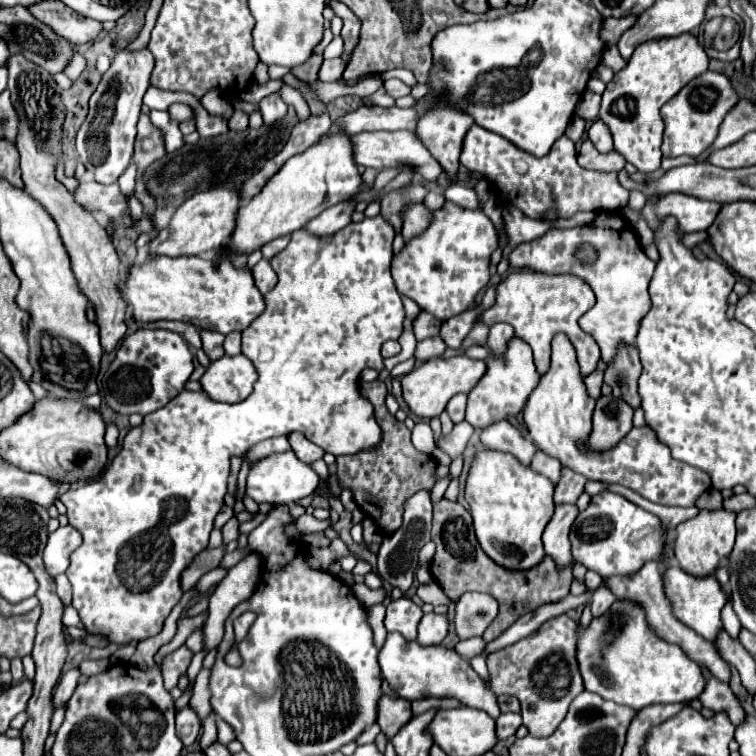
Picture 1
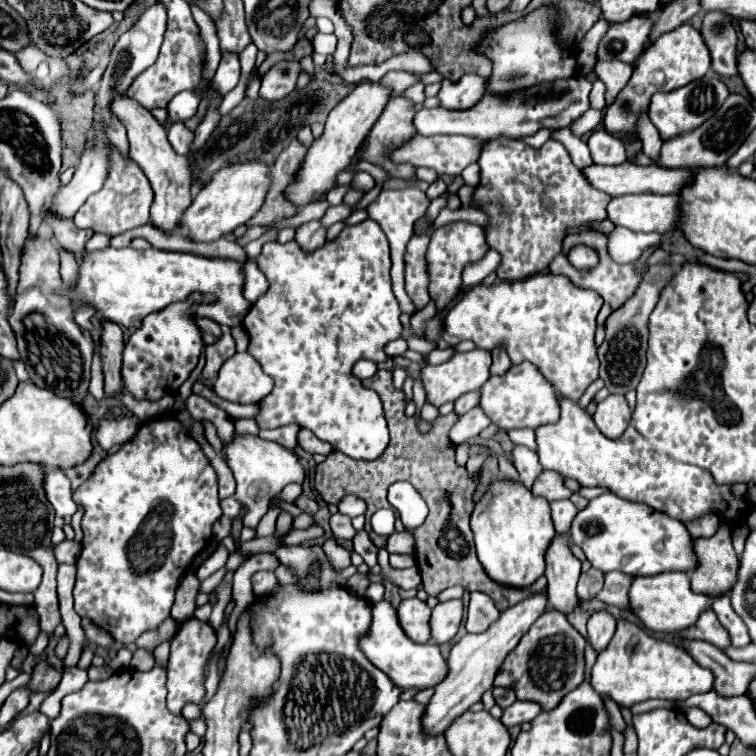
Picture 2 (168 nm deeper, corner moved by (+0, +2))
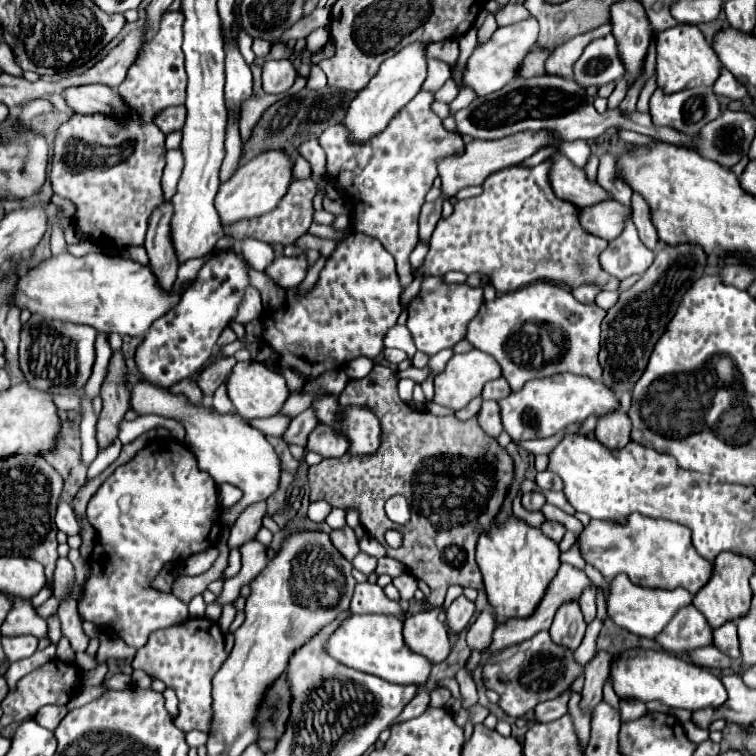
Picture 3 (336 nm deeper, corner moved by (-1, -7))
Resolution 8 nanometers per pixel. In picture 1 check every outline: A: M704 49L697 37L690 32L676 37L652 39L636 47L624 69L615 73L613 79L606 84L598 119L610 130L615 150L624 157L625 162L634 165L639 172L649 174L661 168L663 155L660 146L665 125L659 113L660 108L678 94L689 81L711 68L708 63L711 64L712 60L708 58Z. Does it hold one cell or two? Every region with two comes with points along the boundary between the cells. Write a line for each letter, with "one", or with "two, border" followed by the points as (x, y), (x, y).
A: one

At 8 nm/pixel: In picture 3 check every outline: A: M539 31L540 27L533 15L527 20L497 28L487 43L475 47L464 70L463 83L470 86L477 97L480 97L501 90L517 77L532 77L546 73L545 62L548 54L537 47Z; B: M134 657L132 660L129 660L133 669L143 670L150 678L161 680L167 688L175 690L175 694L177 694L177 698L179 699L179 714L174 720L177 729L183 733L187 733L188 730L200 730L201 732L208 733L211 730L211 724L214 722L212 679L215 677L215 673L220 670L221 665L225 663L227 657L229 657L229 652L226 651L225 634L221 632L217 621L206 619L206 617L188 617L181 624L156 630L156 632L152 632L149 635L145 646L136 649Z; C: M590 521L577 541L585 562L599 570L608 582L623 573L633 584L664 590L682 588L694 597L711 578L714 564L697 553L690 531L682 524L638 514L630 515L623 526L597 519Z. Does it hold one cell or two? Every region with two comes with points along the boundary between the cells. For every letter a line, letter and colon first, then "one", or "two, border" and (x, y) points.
A: two, border (536, 45), (524, 58), (518, 71), (519, 76)
B: one
C: one

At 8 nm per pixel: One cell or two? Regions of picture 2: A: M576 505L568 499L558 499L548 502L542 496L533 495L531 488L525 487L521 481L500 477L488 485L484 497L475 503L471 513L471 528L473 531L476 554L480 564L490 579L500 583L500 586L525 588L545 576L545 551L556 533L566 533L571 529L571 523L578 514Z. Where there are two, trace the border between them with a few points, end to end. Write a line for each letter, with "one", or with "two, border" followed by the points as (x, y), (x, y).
A: two, border (550, 502), (550, 516), (552, 524), (557, 531)

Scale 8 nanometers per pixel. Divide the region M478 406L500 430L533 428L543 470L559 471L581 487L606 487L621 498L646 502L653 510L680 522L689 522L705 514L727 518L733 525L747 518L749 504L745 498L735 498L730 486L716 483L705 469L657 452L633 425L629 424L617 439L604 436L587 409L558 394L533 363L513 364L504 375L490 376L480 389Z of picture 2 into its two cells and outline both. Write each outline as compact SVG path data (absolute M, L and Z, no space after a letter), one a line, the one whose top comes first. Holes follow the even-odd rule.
M528 361L511 365L504 375L490 376L480 389L478 406L491 423L507 432L555 423L560 415L556 388L541 375L536 365Z
M558 394L559 419L555 423L534 428L538 457L543 470L559 471L576 480L581 487L606 487L609 492L637 503L653 507L680 522L695 520L701 515L715 514L731 520L733 525L747 518L749 504L735 498L728 485L720 485L705 469L677 461L653 449L640 432L629 424L617 439L604 436L594 424L593 416L578 402Z

